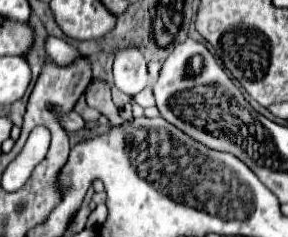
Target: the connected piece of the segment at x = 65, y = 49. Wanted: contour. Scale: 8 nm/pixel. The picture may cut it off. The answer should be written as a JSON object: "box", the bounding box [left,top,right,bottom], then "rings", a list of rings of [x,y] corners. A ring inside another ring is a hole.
{"box":[46,35,80,65],"rings":[[[48,35],[48,39],[46,39],[46,53],[54,63],[62,63],[62,65],[70,63],[70,59],[76,59],[80,55],[64,39],[58,39],[58,37],[52,37],[52,35]]]}

